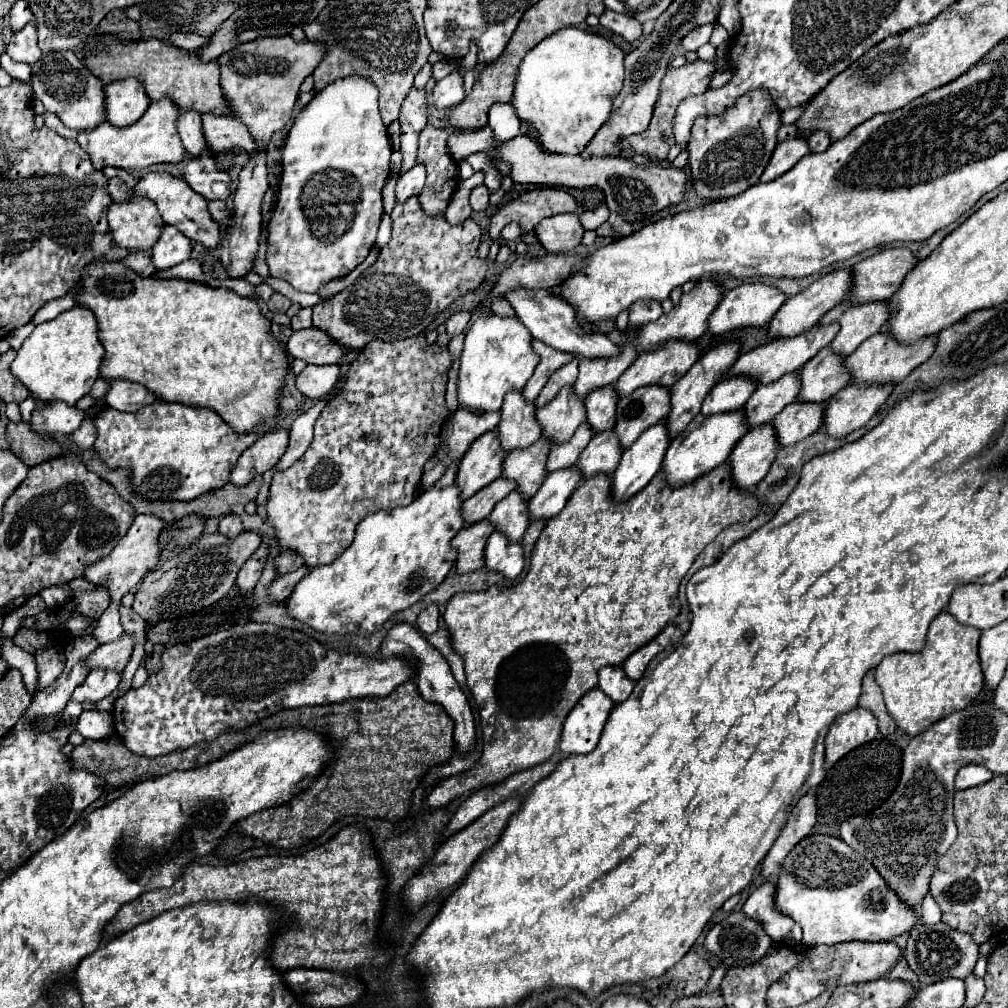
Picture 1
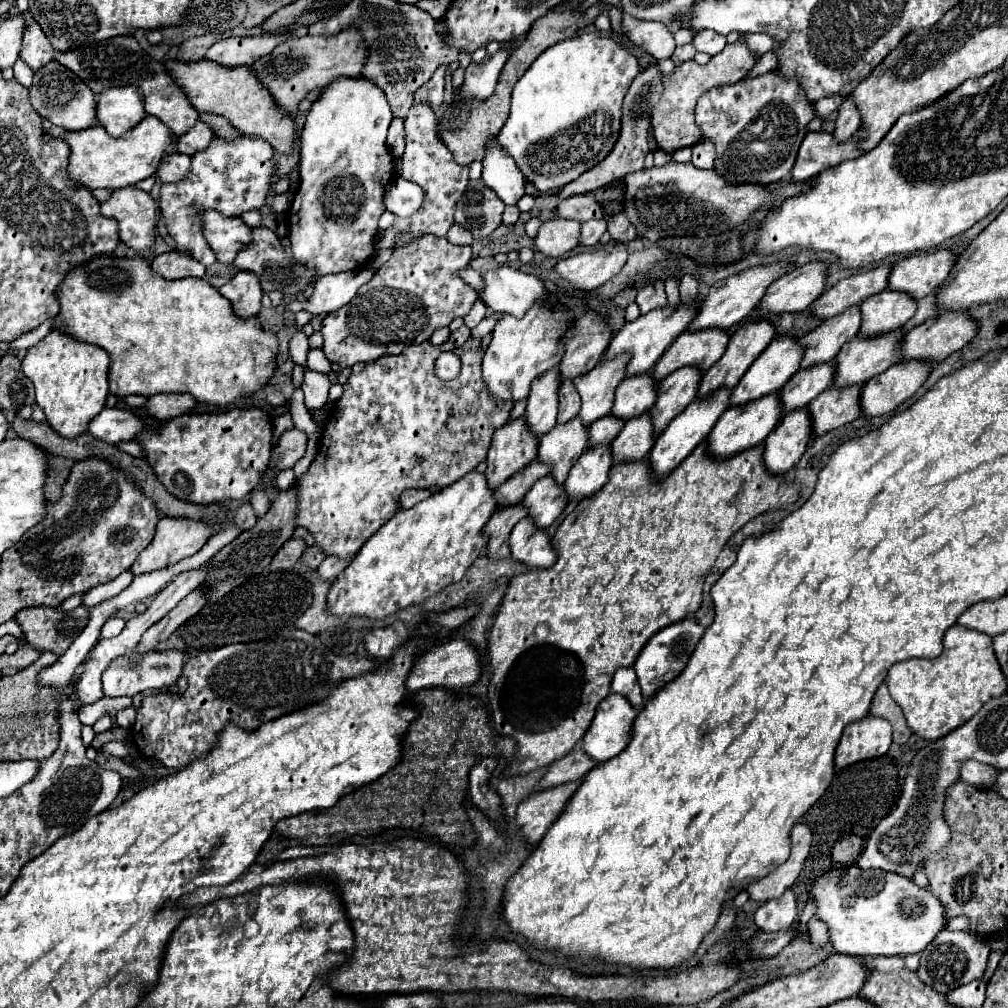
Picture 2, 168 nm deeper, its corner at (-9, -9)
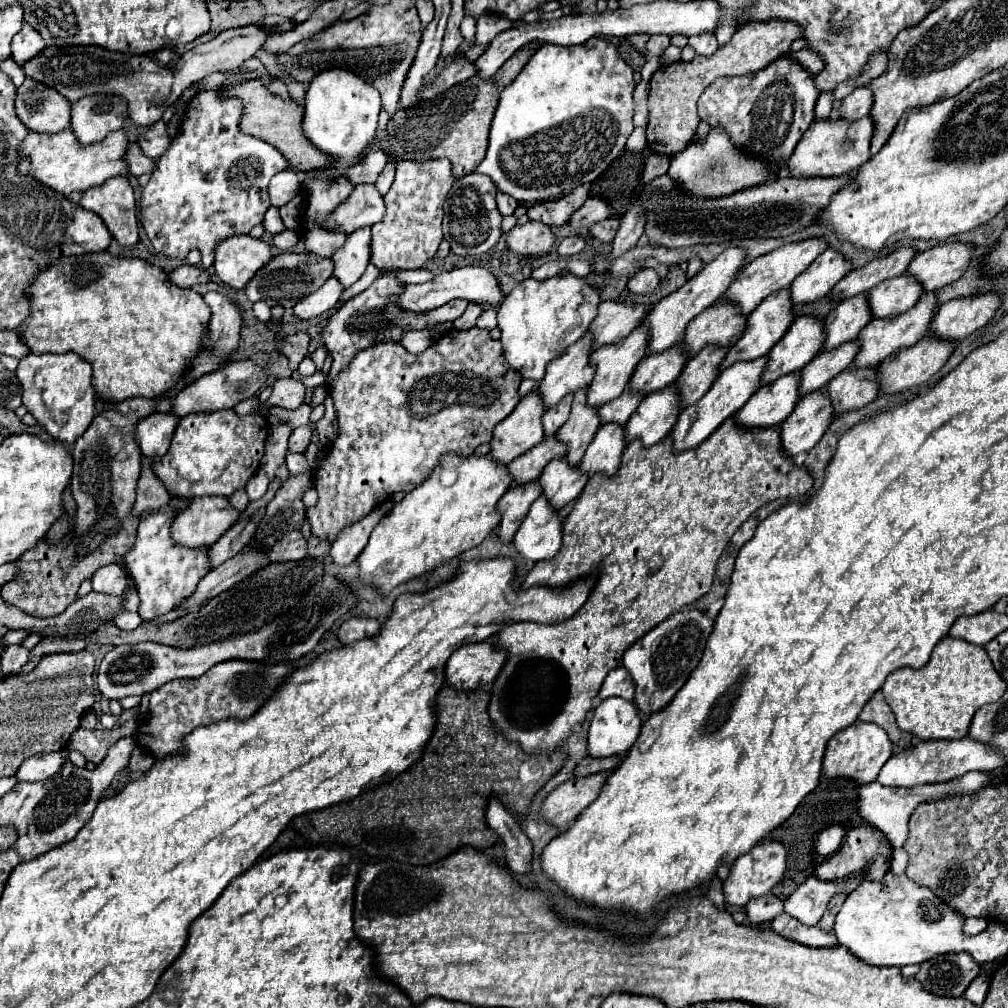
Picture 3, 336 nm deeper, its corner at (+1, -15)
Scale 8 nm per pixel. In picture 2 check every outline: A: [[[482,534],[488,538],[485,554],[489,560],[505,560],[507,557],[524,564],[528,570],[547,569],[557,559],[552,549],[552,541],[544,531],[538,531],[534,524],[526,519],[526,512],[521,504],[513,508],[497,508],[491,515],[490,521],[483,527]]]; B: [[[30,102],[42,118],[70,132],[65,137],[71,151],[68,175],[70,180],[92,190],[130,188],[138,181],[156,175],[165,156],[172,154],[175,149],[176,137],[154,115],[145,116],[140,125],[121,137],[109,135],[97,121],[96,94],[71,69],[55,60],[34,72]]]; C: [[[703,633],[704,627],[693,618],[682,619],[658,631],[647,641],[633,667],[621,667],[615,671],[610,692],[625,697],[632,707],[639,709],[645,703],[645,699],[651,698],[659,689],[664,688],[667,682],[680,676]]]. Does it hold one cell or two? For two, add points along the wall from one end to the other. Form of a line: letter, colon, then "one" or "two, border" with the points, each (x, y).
A: two, border (525, 519), (523, 518), (508, 534), (510, 555)
B: two, border (97, 124), (83, 128), (70, 132)
C: two, border (633, 666), (636, 681), (641, 694), (645, 698)

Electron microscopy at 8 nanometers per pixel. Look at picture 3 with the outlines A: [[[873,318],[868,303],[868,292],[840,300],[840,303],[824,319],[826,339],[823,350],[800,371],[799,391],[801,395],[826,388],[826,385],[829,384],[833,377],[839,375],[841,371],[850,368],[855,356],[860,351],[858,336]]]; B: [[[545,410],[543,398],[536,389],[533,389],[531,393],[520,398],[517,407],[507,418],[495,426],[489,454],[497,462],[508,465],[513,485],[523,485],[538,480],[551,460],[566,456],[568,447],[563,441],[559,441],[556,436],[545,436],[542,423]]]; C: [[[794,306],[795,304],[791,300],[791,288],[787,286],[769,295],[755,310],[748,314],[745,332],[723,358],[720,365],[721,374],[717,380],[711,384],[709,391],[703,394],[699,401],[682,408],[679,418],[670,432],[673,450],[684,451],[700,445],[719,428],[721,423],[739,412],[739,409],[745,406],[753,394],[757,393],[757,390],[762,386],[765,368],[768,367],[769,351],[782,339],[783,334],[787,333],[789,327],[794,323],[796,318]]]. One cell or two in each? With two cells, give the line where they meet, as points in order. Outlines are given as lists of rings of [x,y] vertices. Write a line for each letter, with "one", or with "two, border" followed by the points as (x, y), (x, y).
A: two, border (857, 340), (847, 340), (833, 348), (823, 350)
B: two, border (544, 435), (537, 444), (531, 446), (507, 464)
C: two, border (767, 355), (764, 353), (755, 358), (733, 362), (721, 370)

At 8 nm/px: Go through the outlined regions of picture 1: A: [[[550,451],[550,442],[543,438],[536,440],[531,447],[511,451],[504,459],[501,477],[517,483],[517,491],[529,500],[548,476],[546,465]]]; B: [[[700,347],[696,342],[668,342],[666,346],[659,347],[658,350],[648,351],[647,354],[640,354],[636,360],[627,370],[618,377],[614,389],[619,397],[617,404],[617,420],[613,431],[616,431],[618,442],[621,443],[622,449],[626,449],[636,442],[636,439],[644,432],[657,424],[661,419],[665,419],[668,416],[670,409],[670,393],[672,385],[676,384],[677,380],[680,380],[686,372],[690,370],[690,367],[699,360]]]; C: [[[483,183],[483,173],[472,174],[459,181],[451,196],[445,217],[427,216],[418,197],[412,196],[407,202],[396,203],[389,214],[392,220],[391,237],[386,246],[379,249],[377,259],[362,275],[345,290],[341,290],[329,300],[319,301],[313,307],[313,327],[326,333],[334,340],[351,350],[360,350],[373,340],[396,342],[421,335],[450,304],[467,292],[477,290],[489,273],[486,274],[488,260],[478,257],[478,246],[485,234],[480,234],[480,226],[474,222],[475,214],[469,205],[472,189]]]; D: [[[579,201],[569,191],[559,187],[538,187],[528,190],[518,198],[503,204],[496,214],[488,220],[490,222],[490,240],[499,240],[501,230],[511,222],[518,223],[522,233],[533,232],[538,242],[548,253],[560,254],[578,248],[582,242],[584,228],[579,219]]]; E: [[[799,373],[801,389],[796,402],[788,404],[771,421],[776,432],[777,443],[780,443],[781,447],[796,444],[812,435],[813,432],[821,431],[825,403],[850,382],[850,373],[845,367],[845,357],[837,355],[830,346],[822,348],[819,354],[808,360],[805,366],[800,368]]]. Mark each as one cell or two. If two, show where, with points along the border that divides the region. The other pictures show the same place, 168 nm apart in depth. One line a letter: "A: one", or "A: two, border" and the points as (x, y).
A: one
B: two, border (670, 388), (649, 384), (637, 387), (630, 394), (619, 397)
C: two, border (444, 218), (453, 224), (459, 224), (466, 219), (473, 218)
D: two, border (578, 212), (556, 213), (544, 217), (533, 228), (533, 231)
E: two, border (797, 400), (811, 402), (824, 403)

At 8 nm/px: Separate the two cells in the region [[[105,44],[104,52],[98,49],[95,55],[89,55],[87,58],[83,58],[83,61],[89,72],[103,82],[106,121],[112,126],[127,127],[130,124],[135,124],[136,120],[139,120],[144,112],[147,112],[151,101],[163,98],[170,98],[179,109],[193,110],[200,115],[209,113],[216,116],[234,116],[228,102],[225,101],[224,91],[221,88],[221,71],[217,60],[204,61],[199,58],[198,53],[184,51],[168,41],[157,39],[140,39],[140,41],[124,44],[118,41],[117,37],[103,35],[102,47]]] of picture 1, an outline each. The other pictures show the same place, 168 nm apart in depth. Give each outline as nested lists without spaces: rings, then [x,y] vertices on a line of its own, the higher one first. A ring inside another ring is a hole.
[[[103,35],[102,47],[105,44],[104,52],[98,49],[95,55],[83,58],[89,72],[101,82],[111,83],[114,80],[134,77],[142,83],[150,101],[170,98],[182,110],[193,110],[200,115],[209,113],[216,116],[234,116],[221,88],[221,71],[217,60],[204,61],[199,58],[198,53],[184,51],[168,41],[157,39],[140,39],[124,44],[117,37]]]
[[[134,77],[103,83],[103,90],[106,121],[112,126],[135,124],[151,102],[142,83]]]

